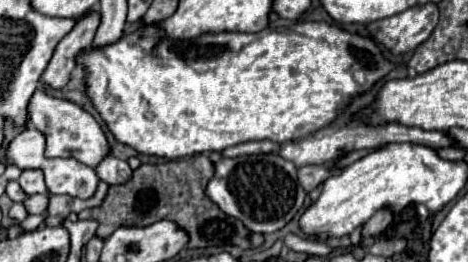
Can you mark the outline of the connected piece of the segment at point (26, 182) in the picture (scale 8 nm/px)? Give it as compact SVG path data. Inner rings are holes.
M40 169L24 170L18 183L22 186L24 194L32 196L32 194L46 194L46 184L44 184L44 174Z

